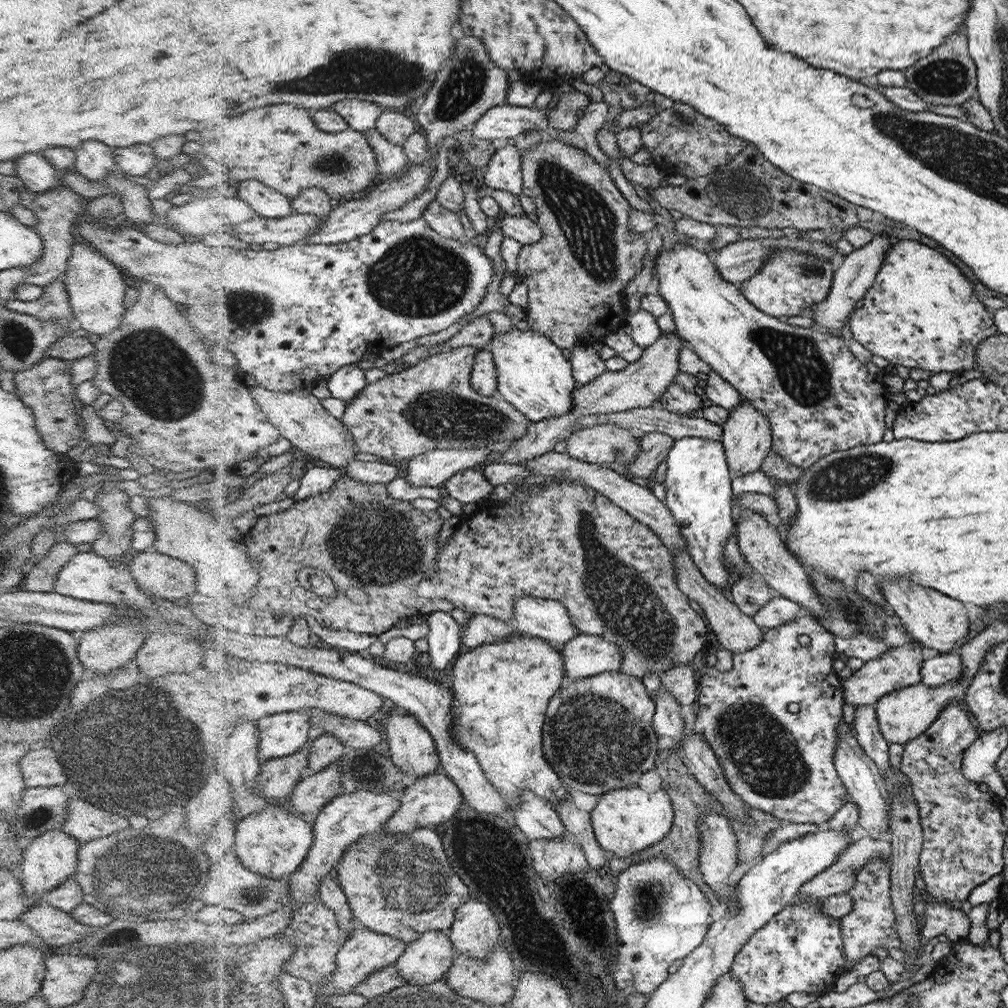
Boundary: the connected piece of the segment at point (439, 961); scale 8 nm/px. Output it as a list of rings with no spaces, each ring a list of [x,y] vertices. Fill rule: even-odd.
[[[430,931],[412,943],[396,963],[412,985],[429,985],[446,978],[458,952],[450,932]]]

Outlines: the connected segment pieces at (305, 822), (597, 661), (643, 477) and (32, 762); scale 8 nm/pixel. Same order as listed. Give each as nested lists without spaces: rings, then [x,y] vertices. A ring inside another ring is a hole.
[[[271,802],[263,811],[251,814],[237,825],[237,856],[254,872],[283,879],[292,876],[306,862],[314,846],[315,825],[312,818],[290,812],[280,802]]]
[[[579,634],[564,644],[560,654],[572,680],[619,671],[623,665],[623,654],[618,645],[603,636]]]
[[[654,431],[641,434],[639,443],[639,456],[625,467],[628,474],[632,473],[632,480],[649,483],[655,469],[668,457],[675,440],[669,434]]]
[[[49,744],[31,748],[19,763],[27,787],[61,786],[66,783],[63,766]]]

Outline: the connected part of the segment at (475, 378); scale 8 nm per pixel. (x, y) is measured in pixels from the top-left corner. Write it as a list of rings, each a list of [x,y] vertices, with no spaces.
[[[480,348],[475,354],[471,370],[471,385],[476,392],[484,396],[497,395],[498,371],[492,353],[487,348]]]

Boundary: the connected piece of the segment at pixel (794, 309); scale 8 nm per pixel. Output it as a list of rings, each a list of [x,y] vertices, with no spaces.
[[[772,247],[773,254],[751,279],[744,280],[741,292],[752,305],[770,314],[771,317],[786,319],[809,313],[823,303],[831,292],[834,268],[830,260],[814,256],[810,252],[786,247]]]

